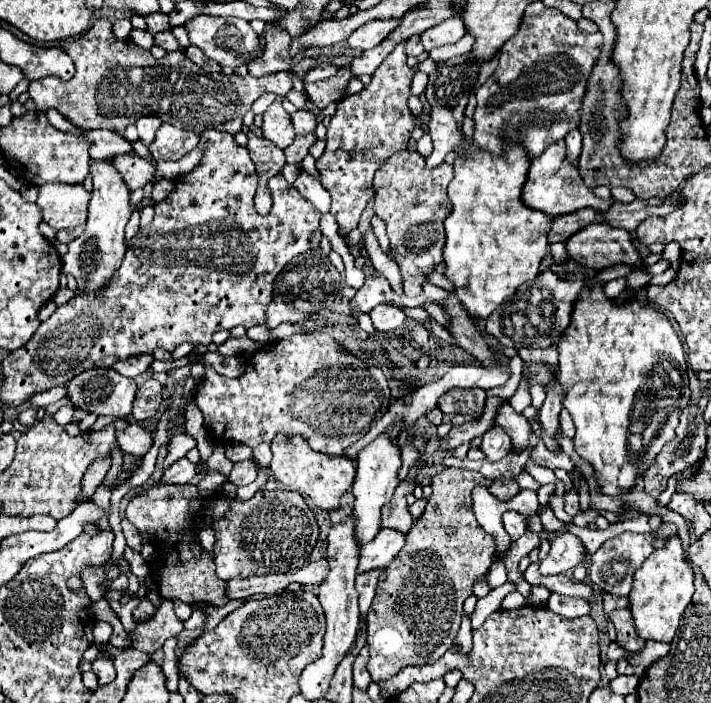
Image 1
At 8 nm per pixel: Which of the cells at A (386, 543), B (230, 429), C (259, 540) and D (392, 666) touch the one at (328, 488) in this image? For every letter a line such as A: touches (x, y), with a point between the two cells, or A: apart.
A: apart
B: touches (306, 442)
C: touches (296, 492)
D: apart

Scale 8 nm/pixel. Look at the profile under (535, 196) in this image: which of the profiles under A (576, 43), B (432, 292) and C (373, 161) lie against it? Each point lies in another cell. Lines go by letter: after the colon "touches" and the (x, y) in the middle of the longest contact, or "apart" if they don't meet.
A: touches (547, 148)
B: apart
C: apart

